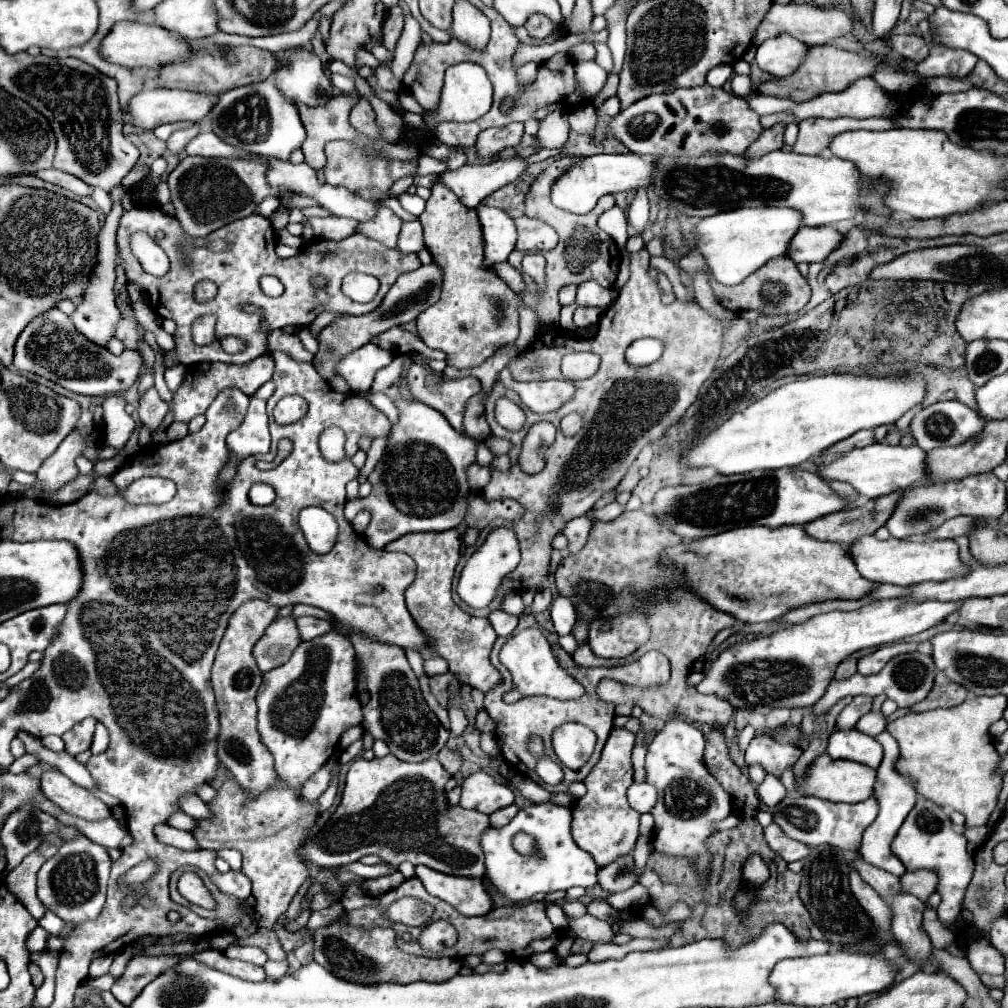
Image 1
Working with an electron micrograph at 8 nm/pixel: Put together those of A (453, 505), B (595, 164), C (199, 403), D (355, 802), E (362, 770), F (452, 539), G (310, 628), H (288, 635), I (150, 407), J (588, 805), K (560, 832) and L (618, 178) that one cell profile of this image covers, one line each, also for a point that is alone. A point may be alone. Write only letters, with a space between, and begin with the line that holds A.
A
B L
C
D E
F
G
H
I
J
K

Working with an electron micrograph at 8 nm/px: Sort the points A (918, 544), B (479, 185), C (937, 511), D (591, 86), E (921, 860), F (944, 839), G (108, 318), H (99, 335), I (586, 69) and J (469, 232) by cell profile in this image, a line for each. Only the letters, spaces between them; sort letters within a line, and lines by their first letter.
A
B
C
D I
E F
G H
J

